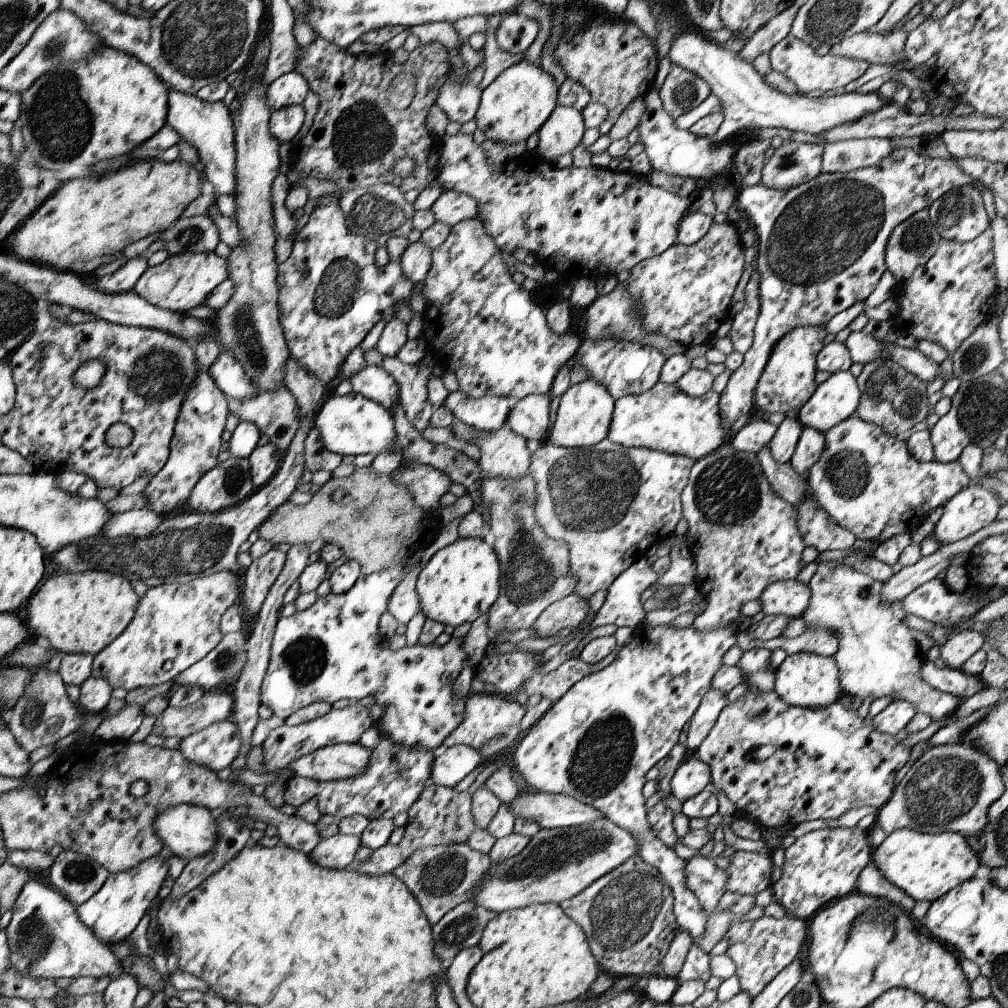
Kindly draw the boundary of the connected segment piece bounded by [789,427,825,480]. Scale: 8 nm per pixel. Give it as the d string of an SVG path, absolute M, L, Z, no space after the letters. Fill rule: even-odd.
M803 427L801 437L789 463L804 480L806 480L807 470L818 462L824 445L825 436L822 433L810 427Z

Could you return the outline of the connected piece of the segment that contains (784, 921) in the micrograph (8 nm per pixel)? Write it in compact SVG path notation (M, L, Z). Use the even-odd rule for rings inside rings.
M765 914L757 920L741 922L736 919L727 930L724 939L730 939L732 945L725 954L734 960L737 966L735 976L738 977L740 988L747 992L751 999L756 998L756 995L759 995L783 968L801 954L807 926L808 921L792 915L786 914L777 919Z

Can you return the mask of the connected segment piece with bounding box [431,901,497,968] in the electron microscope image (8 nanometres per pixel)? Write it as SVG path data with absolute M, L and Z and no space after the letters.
M464 901L449 910L431 929L434 937L435 953L448 968L455 954L463 948L476 946L481 941L484 929L497 915L482 905Z

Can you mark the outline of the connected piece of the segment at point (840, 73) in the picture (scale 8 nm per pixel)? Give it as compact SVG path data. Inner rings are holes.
M792 34L786 35L778 44L775 44L768 56L771 60L771 70L785 74L796 84L802 95L807 92L828 92L828 90L839 92L842 86L845 87L850 82L858 80L868 68L868 64L863 60L834 56L829 52L820 56L816 49Z

